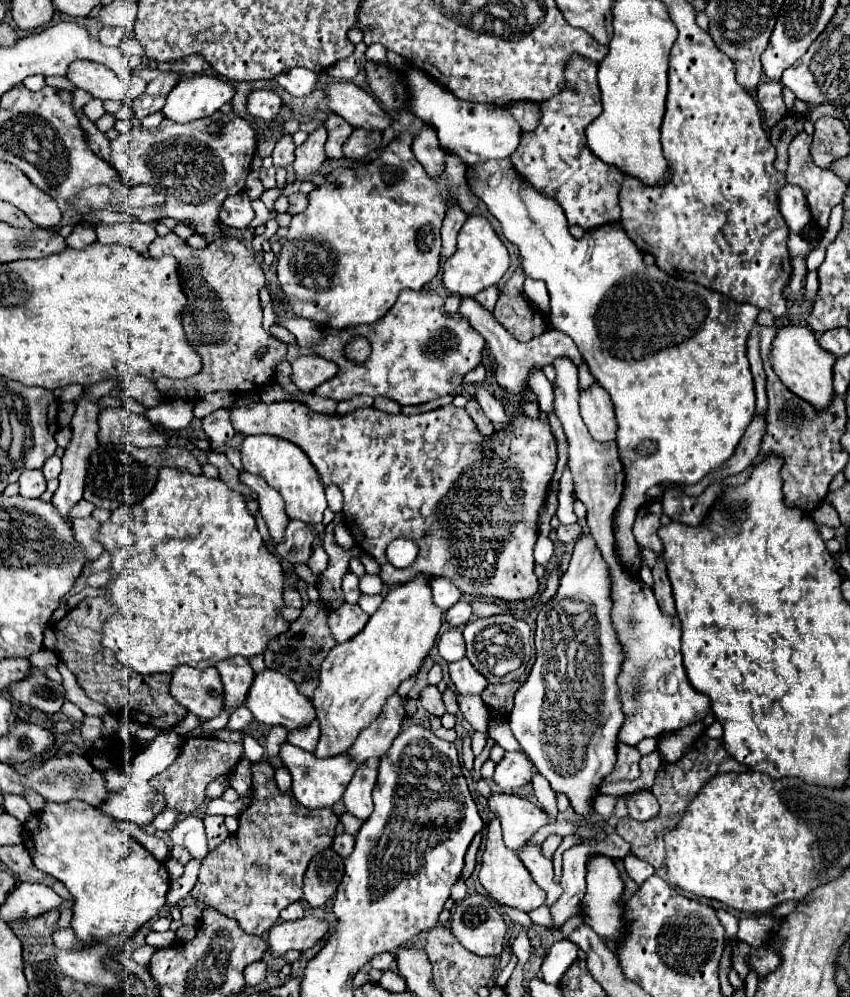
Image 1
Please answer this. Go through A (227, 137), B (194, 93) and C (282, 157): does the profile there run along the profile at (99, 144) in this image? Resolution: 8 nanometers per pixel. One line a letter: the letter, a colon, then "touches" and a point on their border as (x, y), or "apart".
A: touches (110, 150)
B: apart
C: apart

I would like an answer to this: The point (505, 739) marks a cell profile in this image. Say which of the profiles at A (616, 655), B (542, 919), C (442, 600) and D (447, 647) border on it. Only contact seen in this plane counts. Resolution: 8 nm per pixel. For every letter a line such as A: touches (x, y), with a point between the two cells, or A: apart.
A: touches (514, 736)
B: apart
C: apart
D: apart

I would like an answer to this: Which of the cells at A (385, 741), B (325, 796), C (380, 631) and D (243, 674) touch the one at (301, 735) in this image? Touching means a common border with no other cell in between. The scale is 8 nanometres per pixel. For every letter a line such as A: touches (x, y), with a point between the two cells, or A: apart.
A: apart
B: touches (299, 747)
C: touches (319, 735)
D: apart

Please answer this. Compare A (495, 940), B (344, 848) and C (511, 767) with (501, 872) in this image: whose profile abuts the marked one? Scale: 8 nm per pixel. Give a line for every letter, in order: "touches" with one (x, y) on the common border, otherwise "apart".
A: touches (494, 900)
B: apart
C: apart

